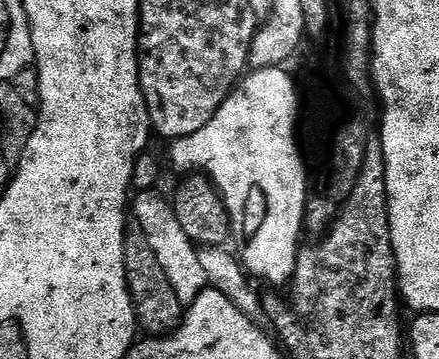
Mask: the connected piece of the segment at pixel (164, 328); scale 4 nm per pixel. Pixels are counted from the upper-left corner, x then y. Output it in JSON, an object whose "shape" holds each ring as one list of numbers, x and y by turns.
{"shape":[[131,221,126,227,126,239,124,240,124,268,126,269,126,287,130,293,130,299,134,305,134,317,137,325,146,329,150,336,170,334,178,329,184,317,183,295,174,287,174,282,168,280,160,259,156,257,156,251,152,244,148,244,148,236,144,234,144,228,137,221]]}

